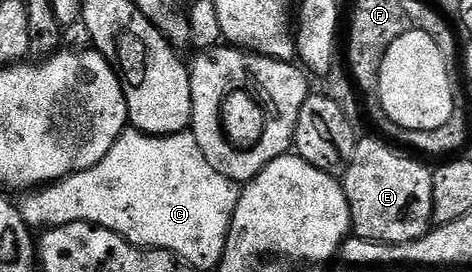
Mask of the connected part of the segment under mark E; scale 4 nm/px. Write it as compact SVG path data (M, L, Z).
M359 138L355 142L354 156L350 158L344 178L341 180L341 185L348 197L350 226L357 238L370 239L374 243L411 243L421 239L427 231L431 230L434 217L434 202L432 201L434 176L431 168L429 166L426 168L421 163L421 161L423 162L421 158L411 157L409 154L395 149L389 142L378 139Z

